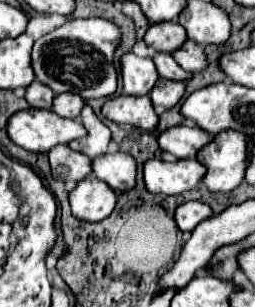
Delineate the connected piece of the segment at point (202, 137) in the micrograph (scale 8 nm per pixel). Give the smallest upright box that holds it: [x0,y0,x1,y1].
[158,125,214,159]

